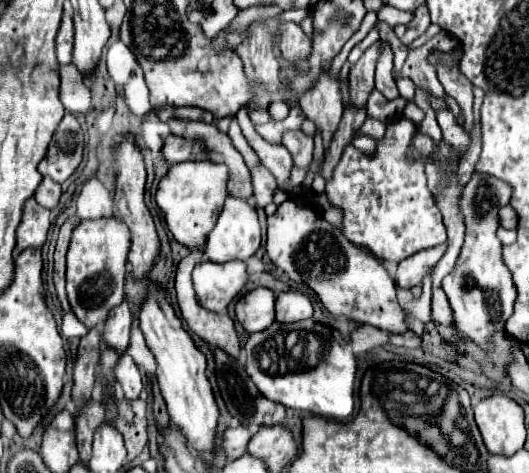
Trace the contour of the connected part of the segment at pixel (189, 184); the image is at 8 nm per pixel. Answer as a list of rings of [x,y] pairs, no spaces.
[[[210,161],[178,163],[172,165],[170,171],[162,177],[156,191],[156,203],[162,209],[166,225],[178,243],[182,243],[188,249],[196,249],[198,245],[206,243],[206,237],[210,229],[216,225],[218,213],[222,211],[224,199],[228,195],[226,181],[228,181],[226,165]]]

